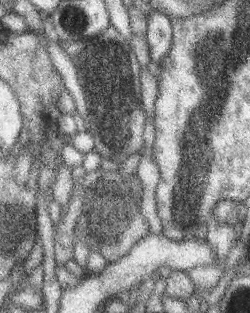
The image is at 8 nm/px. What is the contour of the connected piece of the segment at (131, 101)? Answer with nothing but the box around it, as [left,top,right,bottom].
[59,25,147,164]

